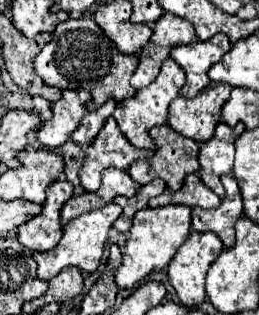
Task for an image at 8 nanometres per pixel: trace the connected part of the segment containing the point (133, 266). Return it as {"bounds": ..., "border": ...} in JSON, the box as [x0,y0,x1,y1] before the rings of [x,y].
{"bounds":[115,205,191,287],"border":[[[165,205],[159,209],[141,209],[133,217],[133,227],[123,251],[123,263],[115,271],[117,287],[137,287],[149,273],[161,271],[169,265],[175,251],[191,233],[191,207],[187,205]]]}

